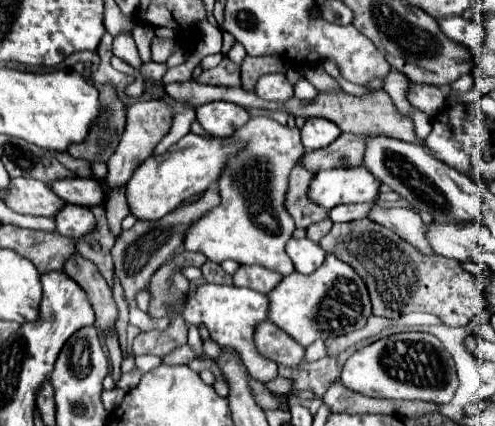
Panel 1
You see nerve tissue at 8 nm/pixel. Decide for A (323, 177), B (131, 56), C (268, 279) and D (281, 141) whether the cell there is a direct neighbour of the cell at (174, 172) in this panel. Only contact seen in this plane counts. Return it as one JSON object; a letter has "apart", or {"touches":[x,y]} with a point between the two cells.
{"A":"apart","B":"apart","C":"apart","D":{"touches":[228,156]}}

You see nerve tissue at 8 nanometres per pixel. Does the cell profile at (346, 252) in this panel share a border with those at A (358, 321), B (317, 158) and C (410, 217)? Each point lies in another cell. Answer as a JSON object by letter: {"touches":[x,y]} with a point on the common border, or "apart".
{"A":{"touches":[358,275]},"B":"apart","C":{"touches":[399,236]}}

